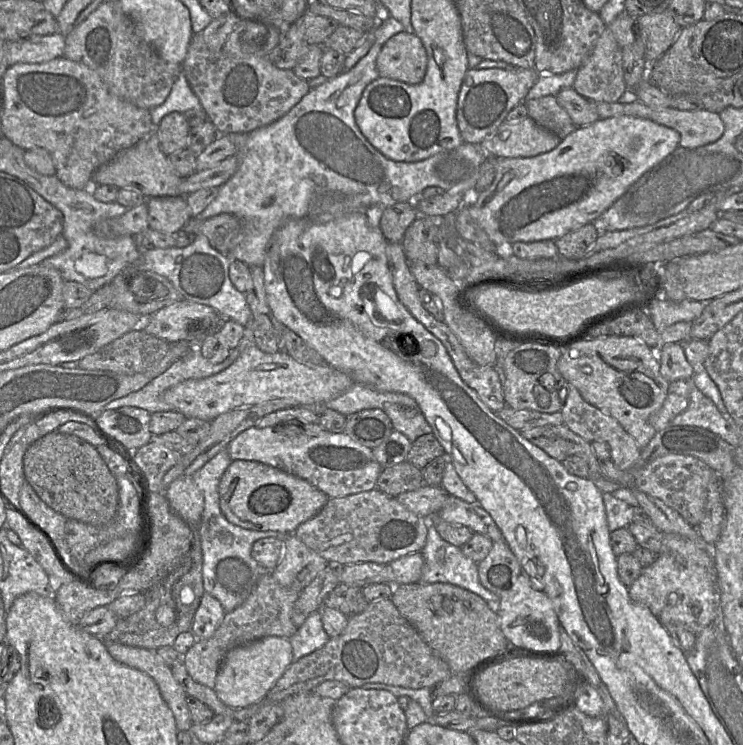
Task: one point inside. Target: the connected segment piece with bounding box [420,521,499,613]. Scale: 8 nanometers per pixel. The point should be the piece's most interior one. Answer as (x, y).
(443, 562)

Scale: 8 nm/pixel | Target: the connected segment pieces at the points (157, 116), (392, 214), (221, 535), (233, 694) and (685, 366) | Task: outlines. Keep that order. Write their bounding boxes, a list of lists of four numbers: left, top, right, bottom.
[[150,71,208,127],[379,202,419,243],[191,449,295,612],[213,636,293,708],[657,343,695,383]]

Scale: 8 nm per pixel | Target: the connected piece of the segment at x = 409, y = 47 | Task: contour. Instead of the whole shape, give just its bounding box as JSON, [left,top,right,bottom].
[376,31,427,85]

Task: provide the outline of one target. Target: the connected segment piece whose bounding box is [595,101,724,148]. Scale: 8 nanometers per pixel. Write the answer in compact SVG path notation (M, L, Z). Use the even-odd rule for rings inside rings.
M640 101L629 104L623 104L620 102L599 102L595 103L595 106L600 119L627 115L636 118L648 119L660 125L674 129L680 134L680 146L684 148L697 148L713 143L720 139L724 133L724 123L721 116L718 113L705 109L696 111L678 110L671 107L656 109L647 106Z

